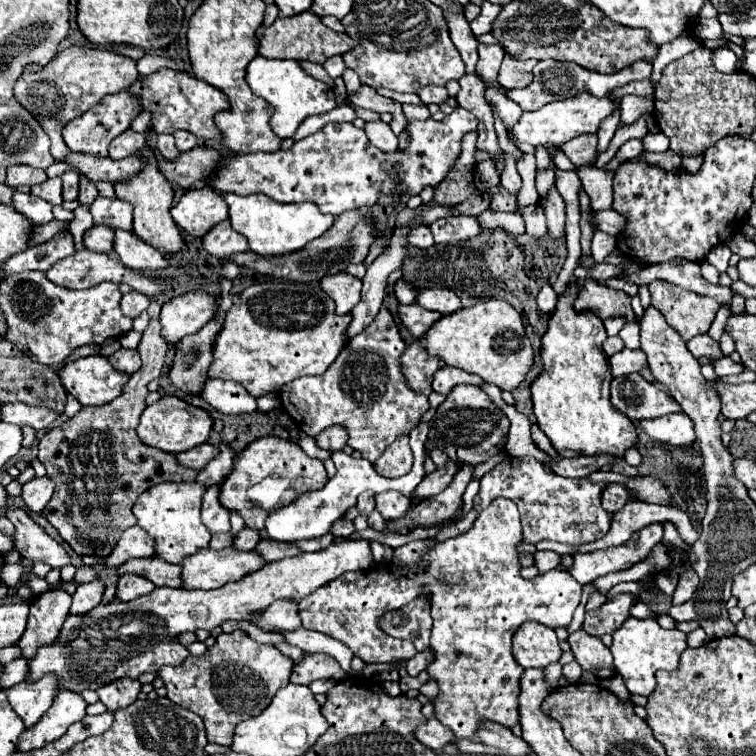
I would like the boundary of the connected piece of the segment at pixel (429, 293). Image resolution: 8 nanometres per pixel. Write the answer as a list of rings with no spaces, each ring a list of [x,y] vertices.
[[[424,289],[418,293],[418,303],[430,311],[438,311],[442,315],[450,315],[462,309],[460,297],[450,289]]]

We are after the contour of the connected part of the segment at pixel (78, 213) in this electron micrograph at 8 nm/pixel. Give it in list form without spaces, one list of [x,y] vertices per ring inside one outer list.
[[[78,205],[74,209],[74,221],[70,221],[70,231],[74,235],[74,241],[76,241],[76,247],[82,249],[82,233],[86,233],[90,227],[92,227],[92,215],[90,215],[90,205]]]

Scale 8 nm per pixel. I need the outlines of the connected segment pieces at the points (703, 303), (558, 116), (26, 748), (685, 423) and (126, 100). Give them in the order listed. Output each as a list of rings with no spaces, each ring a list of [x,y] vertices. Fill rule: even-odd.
[[[652,281],[648,289],[652,295],[652,305],[662,311],[666,323],[670,323],[686,343],[696,335],[708,333],[720,309],[714,299],[702,297],[666,281]]]
[[[580,93],[578,97],[570,97],[570,99],[562,99],[562,101],[552,101],[548,105],[544,105],[542,109],[536,111],[524,111],[522,117],[518,119],[518,123],[514,123],[508,131],[508,139],[510,143],[518,145],[518,143],[530,143],[534,147],[538,145],[562,145],[582,133],[596,133],[598,125],[604,117],[608,117],[612,113],[612,99],[610,97],[594,97],[590,93]]]
[[[64,689],[62,693],[58,693],[54,705],[44,713],[44,717],[22,733],[18,741],[18,751],[30,753],[62,737],[72,723],[80,721],[86,715],[86,707],[88,703],[78,693]]]
[[[672,413],[656,419],[642,419],[640,427],[644,429],[644,433],[648,433],[654,441],[660,441],[660,443],[682,447],[696,441],[692,421],[686,413]]]
[[[126,91],[108,95],[108,103],[98,103],[92,109],[88,109],[86,113],[82,113],[80,117],[76,117],[74,121],[70,121],[66,125],[66,129],[62,131],[64,143],[68,145],[70,151],[76,153],[90,153],[90,155],[98,155],[98,157],[106,157],[108,155],[108,145],[114,137],[118,137],[122,131],[126,131],[132,123],[132,119],[140,113],[138,105],[134,105],[134,101],[130,101],[130,95]]]

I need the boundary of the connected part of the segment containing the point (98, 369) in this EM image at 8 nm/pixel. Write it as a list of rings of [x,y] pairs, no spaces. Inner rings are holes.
[[[102,355],[80,357],[58,369],[62,385],[82,405],[104,405],[116,399],[126,385],[126,373],[114,369]]]

